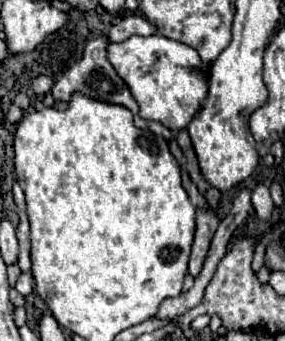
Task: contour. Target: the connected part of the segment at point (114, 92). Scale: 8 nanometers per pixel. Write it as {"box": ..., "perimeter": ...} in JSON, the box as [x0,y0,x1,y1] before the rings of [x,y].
{"box":[51,35,143,129],"perimeter":[[[103,35],[99,39],[93,39],[87,43],[85,51],[83,51],[83,59],[77,61],[51,89],[55,101],[67,101],[71,97],[73,91],[83,91],[85,95],[93,97],[93,99],[99,99],[99,101],[107,101],[107,103],[117,103],[117,105],[123,105],[127,107],[133,115],[135,115],[135,125],[143,129],[143,119],[139,117],[137,113],[137,103],[129,91],[129,87],[125,85],[125,81],[117,75],[117,71],[113,69],[113,65],[109,63],[107,59],[107,47],[109,47],[109,39]]]}

